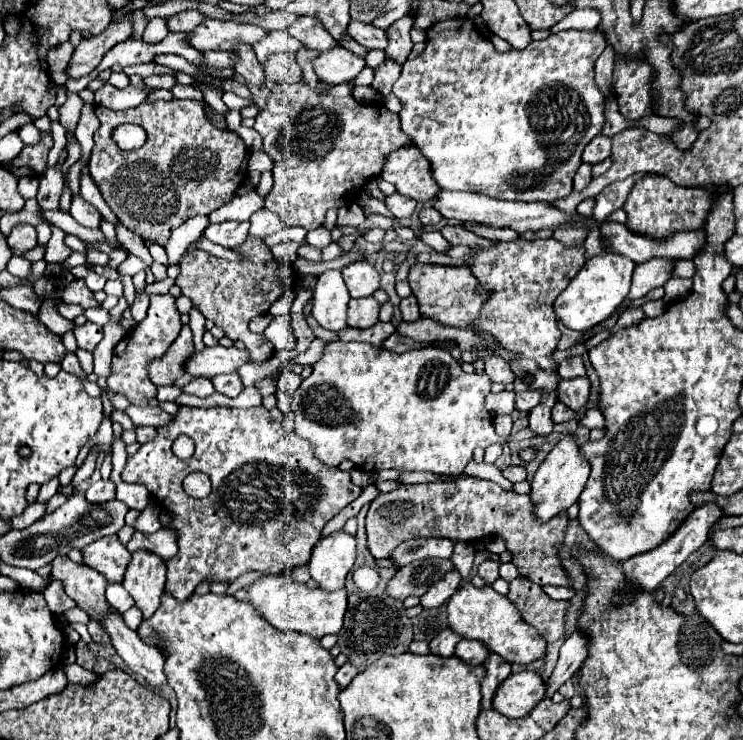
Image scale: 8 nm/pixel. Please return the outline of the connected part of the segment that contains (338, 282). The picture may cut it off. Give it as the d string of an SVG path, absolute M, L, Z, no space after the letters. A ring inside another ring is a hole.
M327 270L317 278L313 300L313 316L321 328L333 332L347 328L349 292L339 270Z

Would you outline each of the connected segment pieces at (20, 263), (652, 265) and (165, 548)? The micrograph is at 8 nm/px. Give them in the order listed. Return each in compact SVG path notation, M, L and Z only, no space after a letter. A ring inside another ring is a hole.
M13 256L13 260L9 260L9 266L7 266L7 272L11 272L13 276L19 276L19 278L25 278L29 274L29 262L23 260L21 256Z
M647 260L645 264L637 264L633 272L631 292L619 306L619 312L627 310L633 300L647 296L653 288L663 286L671 278L673 266L675 266L675 260Z
M161 528L153 534L135 532L125 548L131 554L137 550L147 550L147 552L161 556L163 560L169 560L169 556L177 554L177 534L173 530L167 530L167 528Z

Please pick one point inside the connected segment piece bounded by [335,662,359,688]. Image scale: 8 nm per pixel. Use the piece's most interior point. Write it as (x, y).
(347, 672)

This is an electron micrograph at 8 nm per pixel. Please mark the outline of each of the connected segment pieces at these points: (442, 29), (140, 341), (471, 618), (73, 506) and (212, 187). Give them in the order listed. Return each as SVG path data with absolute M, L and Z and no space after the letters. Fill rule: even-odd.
M469 18L457 20L443 20L435 22L425 30L425 50L403 64L403 72L393 86L393 94L401 100L403 108L399 112L401 128L411 138L411 142L421 150L421 154L431 162L433 180L443 190L467 190L467 192L481 192L491 198L499 200L515 200L515 202L555 202L565 198L573 190L573 176L581 166L583 148L601 132L605 124L605 96L599 92L595 84L595 60L605 50L607 42L599 30L567 30L559 34L551 34L545 40L531 42L525 50L509 50L505 54L495 52L493 44L479 34L475 24Z
M153 294L147 318L137 324L113 350L113 372L107 378L107 384L113 392L121 392L135 406L147 406L147 402L155 396L157 388L147 378L147 364L153 358L159 358L167 352L169 344L177 338L181 330L181 314L175 308L175 298L171 294Z
M471 582L461 586L455 596L447 604L449 628L461 634L463 638L477 640L489 648L491 654L499 654L509 664L531 664L545 656L545 640L541 640L539 632L521 620L515 604L511 604L505 596L497 594L491 586L475 588Z
M100 452L96 459L96 469L92 477L79 484L75 488L75 494L69 496L67 502L63 506L59 506L53 514L39 518L35 524L27 526L23 530L17 530L17 534L5 534L3 536L3 548L5 548L3 552L13 554L13 548L19 548L19 566L37 570L37 568L49 564L53 560L53 556L57 556L57 554L67 554L71 548L83 548L83 546L91 544L93 540L99 540L99 538L109 536L109 534L117 534L121 530L121 526L125 526L123 518L129 512L127 504L123 504L119 500L109 500L103 504L91 504L85 500L85 492L90 484L101 479L100 464L104 458L105 453Z
M145 100L145 102L141 102L137 108L117 110L117 112L115 112L115 110L109 110L109 108L105 108L105 106L95 106L95 114L97 114L101 126L99 126L97 132L93 134L95 146L93 146L91 162L89 162L91 178L95 180L97 188L101 190L101 194L103 194L103 198L105 198L105 202L107 202L107 206L115 212L115 216L119 218L119 222L125 224L125 226L127 226L129 230L133 230L135 234L139 234L143 240L153 240L153 242L165 246L167 240L169 240L169 236L171 236L171 232L173 232L177 226L181 226L187 218L191 218L191 216L195 216L195 214L211 214L213 210L221 208L221 206L233 199L233 190L237 190L237 188L247 180L247 158L249 158L249 152L247 152L243 140L241 140L235 132L225 132L225 130L219 130L219 128L215 128L213 124L209 124L207 118L205 118L205 106L203 106L201 102L195 102L195 100L173 100L173 102L165 102L165 100L155 100L155 102L153 102L153 100ZM119 124L137 124L137 126L141 126L141 128L147 132L145 144L143 144L141 148L137 148L137 150L121 150L121 148L111 140L111 132L113 132L113 128L117 128Z

